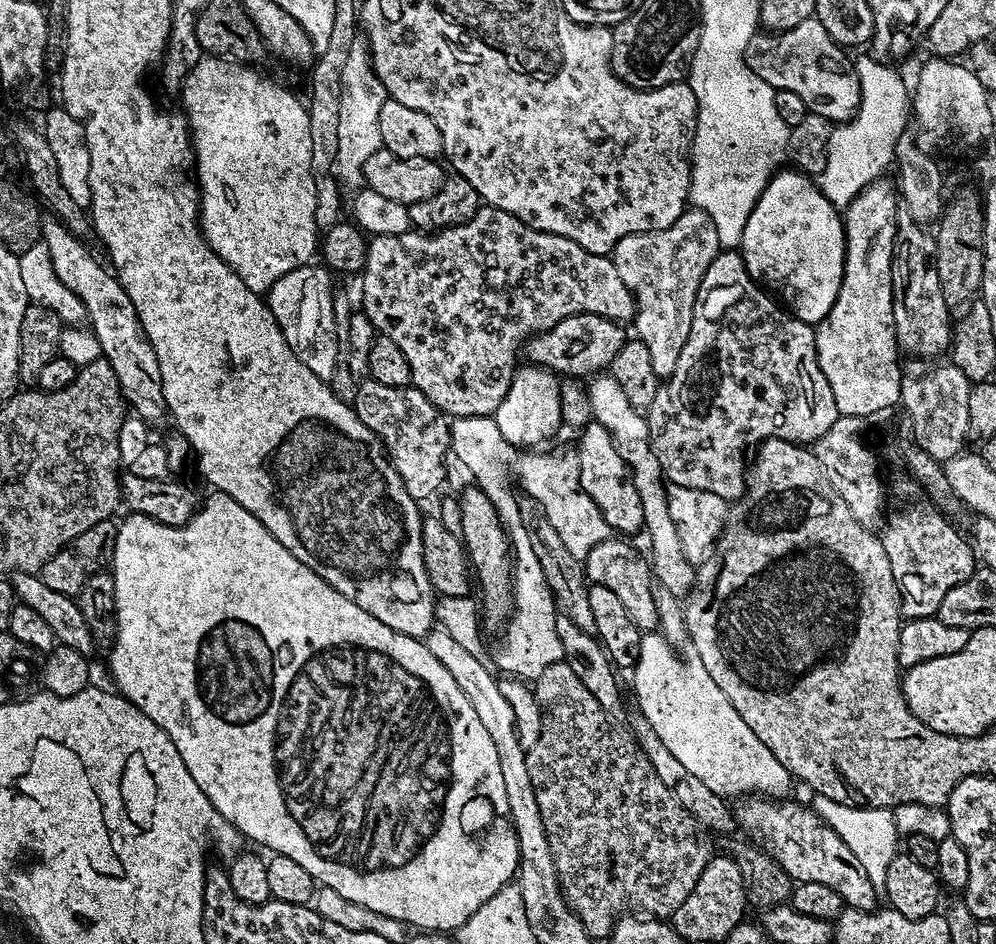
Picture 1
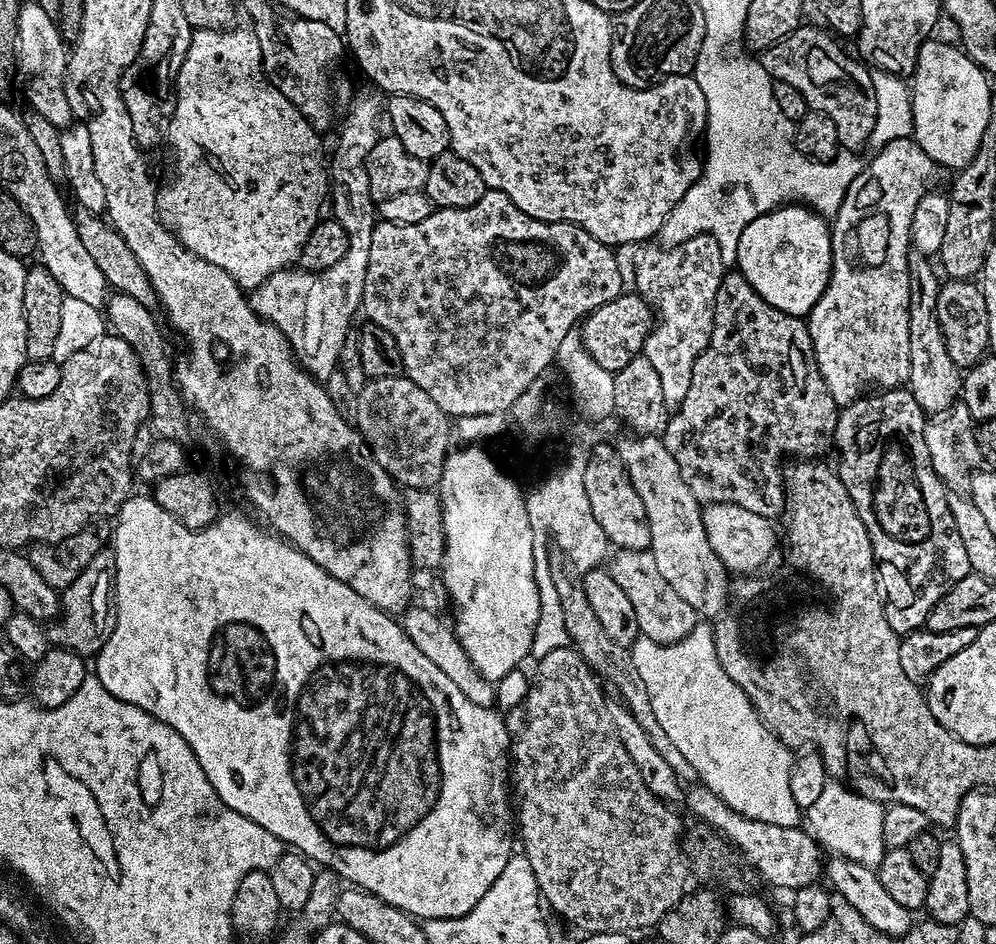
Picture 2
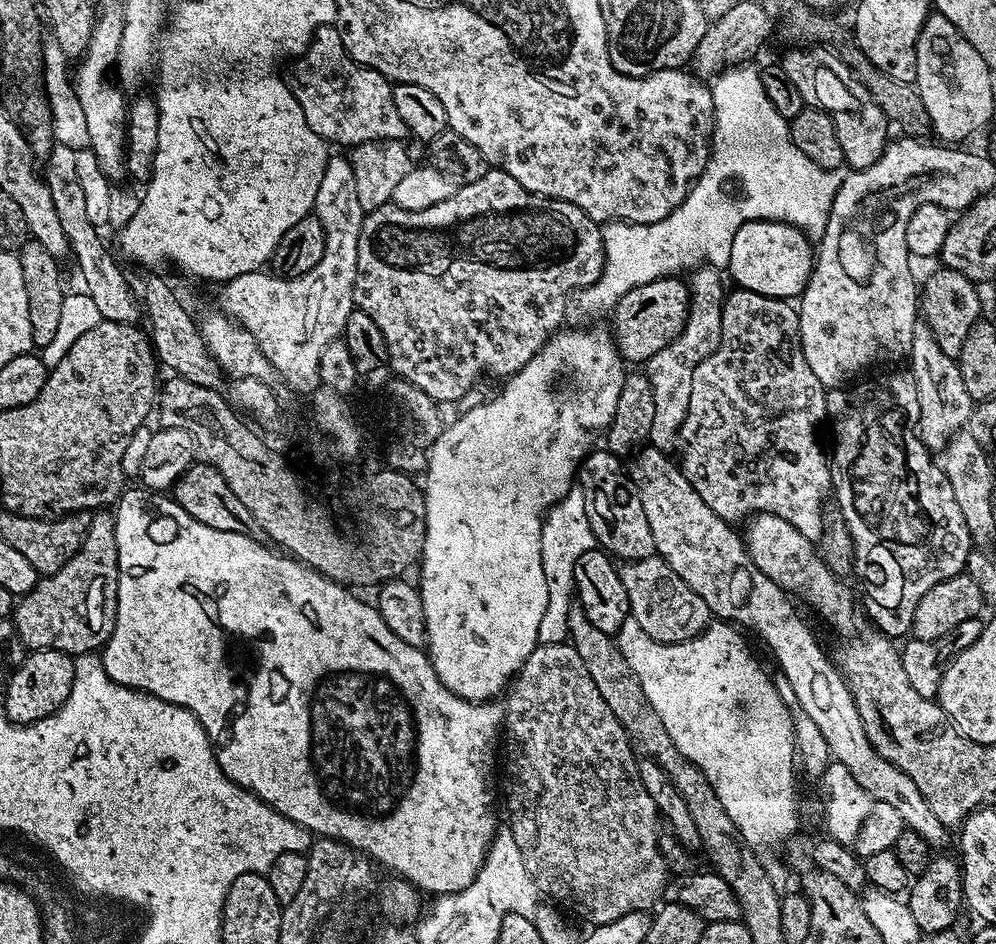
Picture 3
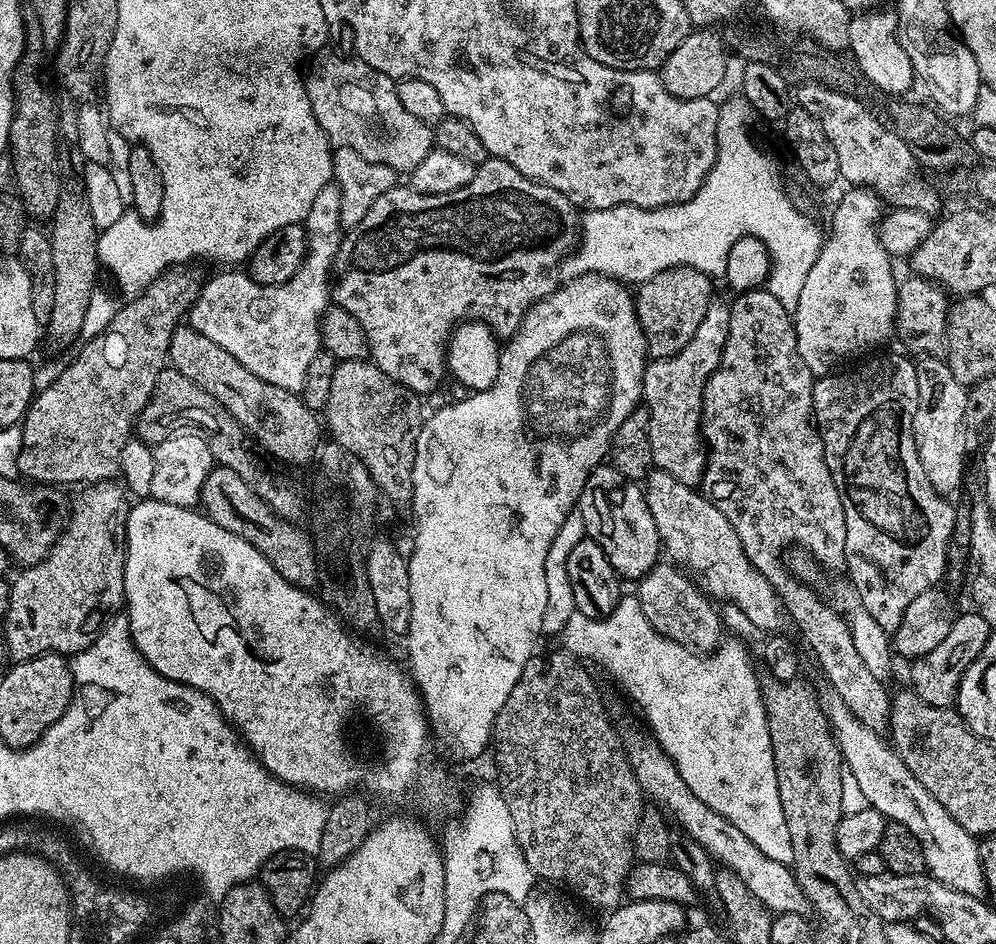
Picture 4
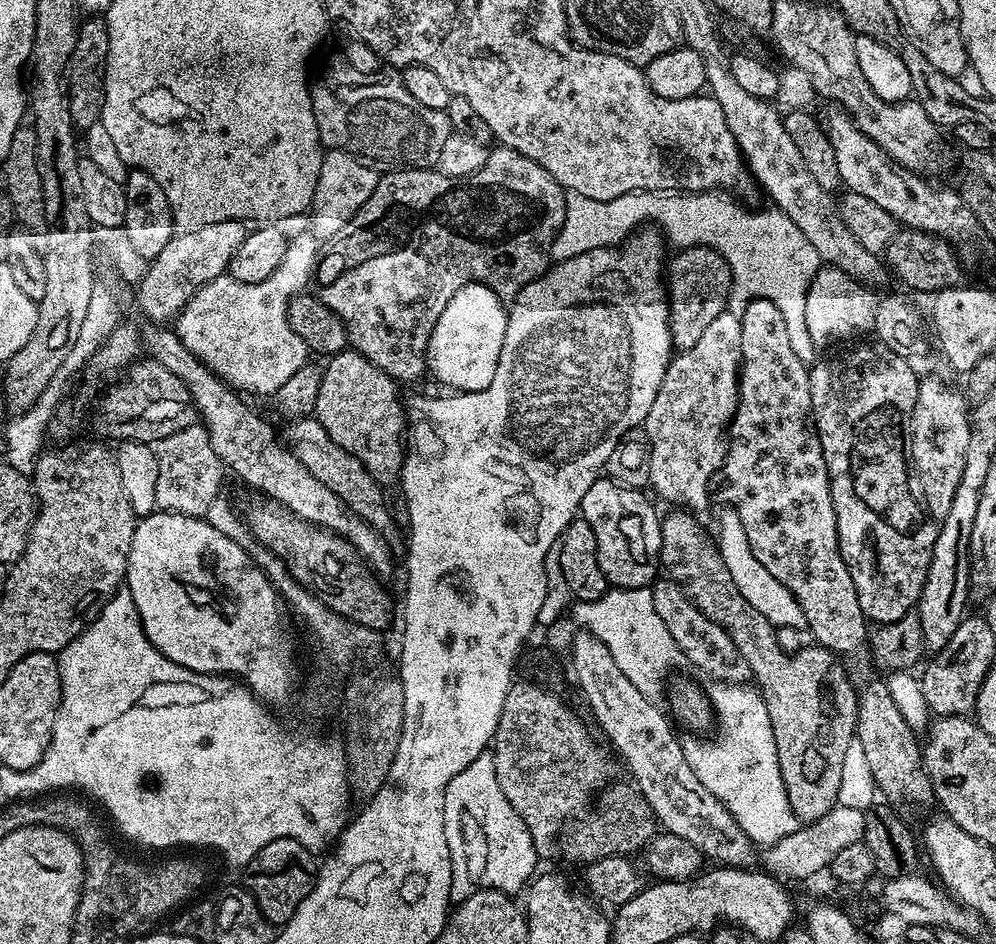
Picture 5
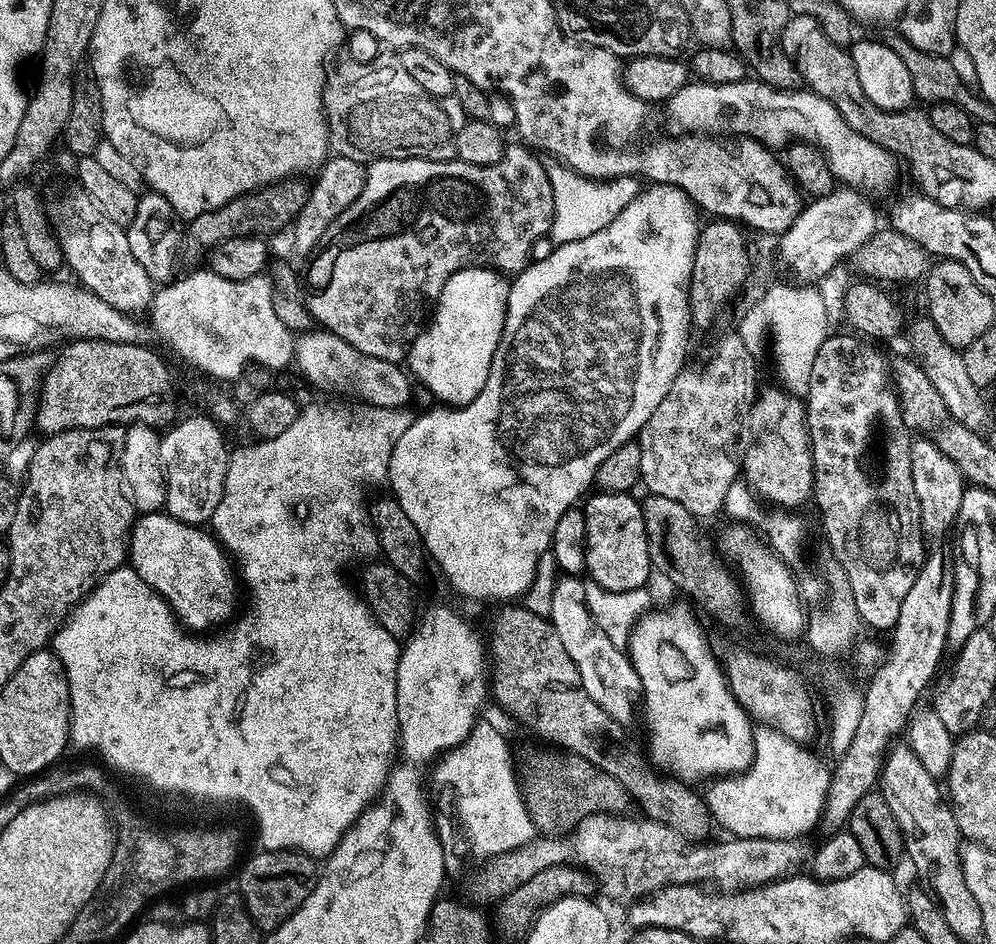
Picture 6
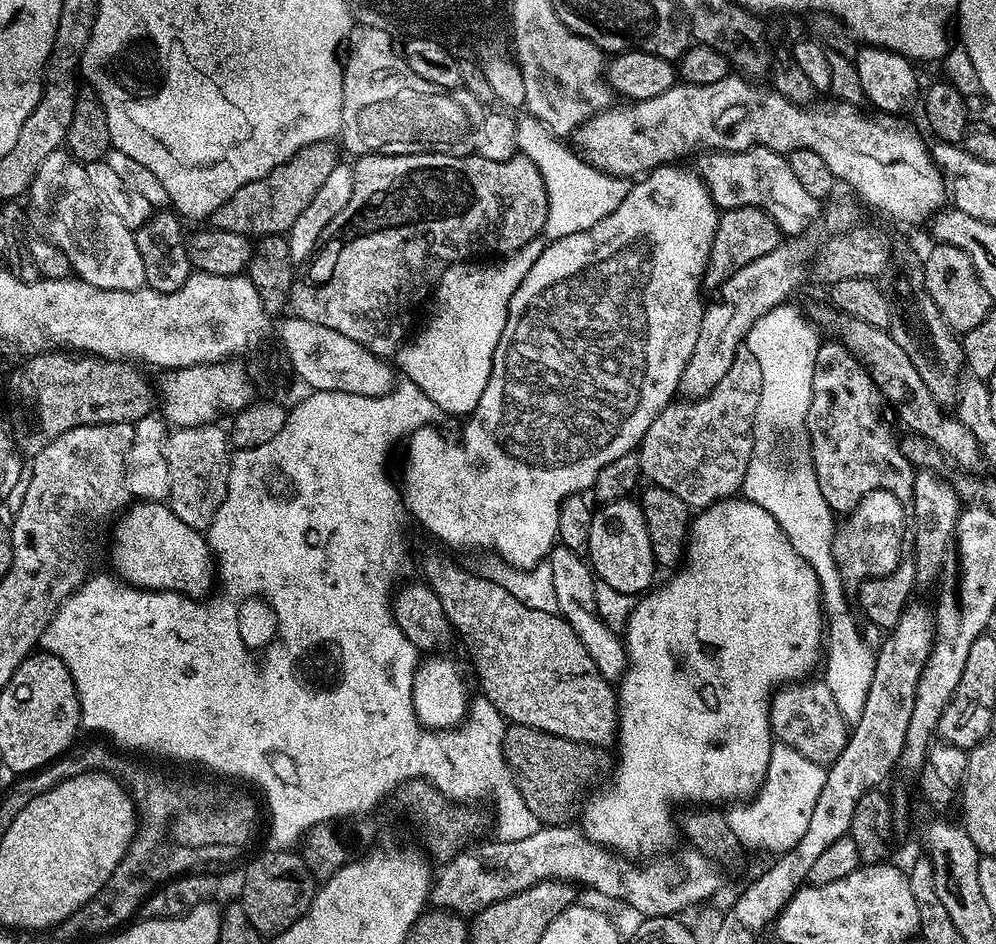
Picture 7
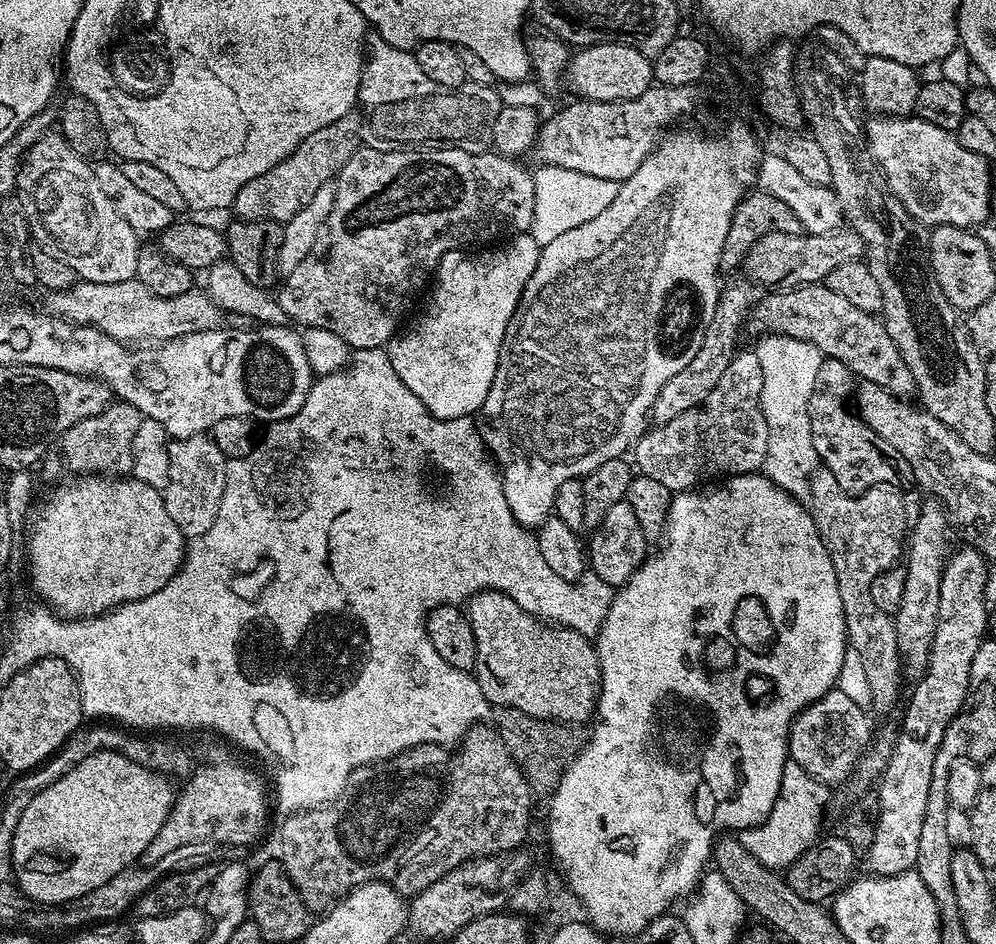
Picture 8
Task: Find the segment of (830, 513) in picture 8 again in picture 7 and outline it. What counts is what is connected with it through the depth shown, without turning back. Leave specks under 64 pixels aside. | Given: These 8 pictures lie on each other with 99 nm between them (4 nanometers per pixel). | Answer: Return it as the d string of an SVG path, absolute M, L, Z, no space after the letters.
M874 490L870 494L863 496L856 507L852 509L851 512L847 513L839 521L838 527L835 531L835 536L833 538L833 556L834 562L837 564L837 569L840 571L841 578L844 581L845 585L848 586L859 586L864 584L866 581L872 579L873 576L891 576L893 572L897 571L901 567L900 564L900 555L906 552L906 519L903 516L903 503L898 500L896 493L887 492L886 490Z

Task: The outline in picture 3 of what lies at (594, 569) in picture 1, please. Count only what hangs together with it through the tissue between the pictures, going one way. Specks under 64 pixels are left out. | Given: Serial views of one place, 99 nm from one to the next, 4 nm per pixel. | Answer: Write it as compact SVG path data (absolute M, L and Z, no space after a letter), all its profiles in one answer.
M653 554L641 560L625 563L620 568L620 577L622 586L626 590L631 619L636 620L638 626L642 626L642 630L646 630L646 634L650 634L650 638L658 642L681 644L684 640L692 640L705 631L713 619L712 611L708 609L706 602L698 598L698 594L694 594L694 590L690 590L690 586L686 586L686 582L678 578L678 574L674 574L674 570L670 570L670 566L661 556Z

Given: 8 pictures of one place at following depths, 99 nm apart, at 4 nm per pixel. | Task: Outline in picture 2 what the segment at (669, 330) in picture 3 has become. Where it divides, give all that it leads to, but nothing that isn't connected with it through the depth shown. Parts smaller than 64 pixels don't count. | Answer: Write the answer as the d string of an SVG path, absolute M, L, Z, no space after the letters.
M621 294L618 298L598 306L583 318L578 328L584 349L594 362L598 362L598 366L602 366L604 372L615 374L622 370L622 366L626 366L626 362L641 355L646 338L652 333L654 323L652 308L639 294L628 295Z

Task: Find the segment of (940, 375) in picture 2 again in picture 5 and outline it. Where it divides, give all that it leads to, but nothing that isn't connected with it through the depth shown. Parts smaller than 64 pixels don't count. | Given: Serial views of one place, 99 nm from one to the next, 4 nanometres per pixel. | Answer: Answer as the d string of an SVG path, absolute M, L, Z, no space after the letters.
M936 376L923 377L910 417L910 464L925 494L929 517L940 522L950 514L954 496L958 494L958 484L962 482L962 472L966 470L966 450L970 446L970 406L961 396L946 381Z

